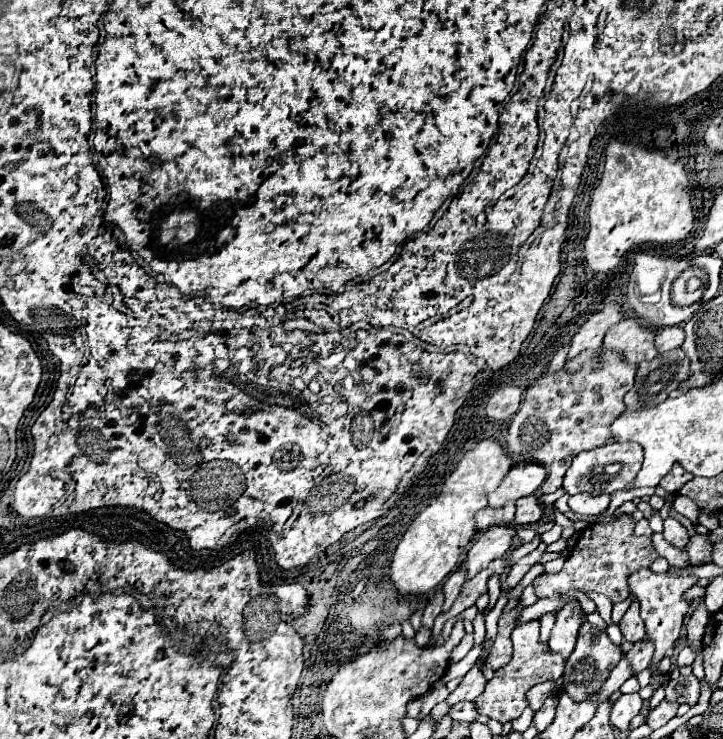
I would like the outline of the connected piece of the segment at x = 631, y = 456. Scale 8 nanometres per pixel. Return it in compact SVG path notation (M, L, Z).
M609 443L603 447L595 447L591 451L581 451L569 471L565 473L565 491L569 495L589 493L589 495L601 495L601 493L613 493L623 487L627 487L643 463L643 449L637 443Z

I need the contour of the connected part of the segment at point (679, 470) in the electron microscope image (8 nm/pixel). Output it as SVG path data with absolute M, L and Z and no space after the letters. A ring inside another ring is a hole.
M675 463L675 465L671 467L671 471L661 479L659 485L661 485L665 491L669 491L669 493L677 493L689 479L693 479L693 475L687 473L687 471L683 471L683 467L681 467L679 463Z

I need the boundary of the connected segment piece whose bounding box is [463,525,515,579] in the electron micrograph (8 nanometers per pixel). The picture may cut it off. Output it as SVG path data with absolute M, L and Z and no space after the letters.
M493 525L487 531L483 531L475 539L473 547L465 557L463 569L467 573L467 579L473 579L481 569L485 569L497 557L503 557L511 547L513 535L515 535L515 529L507 525Z

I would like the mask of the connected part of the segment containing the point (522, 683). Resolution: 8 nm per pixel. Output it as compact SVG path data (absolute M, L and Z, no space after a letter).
M537 619L515 627L513 633L511 633L511 639L513 639L513 657L511 657L511 661L505 667L495 671L493 679L487 681L485 691L477 699L479 711L483 715L489 715L491 719L501 721L501 723L517 719L523 713L523 709L529 705L529 703L525 703L525 695L533 685L549 681L549 679L557 681L563 675L563 669L565 669L565 659L561 655L551 655L539 643L539 621Z

